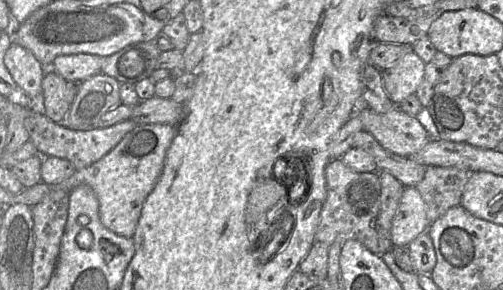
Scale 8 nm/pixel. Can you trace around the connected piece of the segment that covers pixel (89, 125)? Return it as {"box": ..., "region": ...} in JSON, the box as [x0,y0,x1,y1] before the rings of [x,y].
{"box":[60,73,120,131],"region":[[[98,73],[81,82],[68,114],[60,124],[78,131],[95,129],[94,123],[120,104],[119,82],[111,76]]]}

